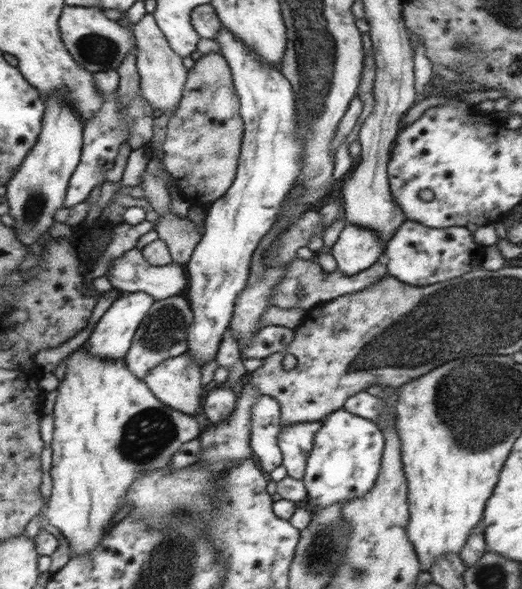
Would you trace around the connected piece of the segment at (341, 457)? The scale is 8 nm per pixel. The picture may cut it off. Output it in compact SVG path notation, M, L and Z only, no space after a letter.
M341 408L322 421L307 458L303 479L312 509L331 507L335 503L346 504L369 493L376 482L384 450L383 432L372 420Z

